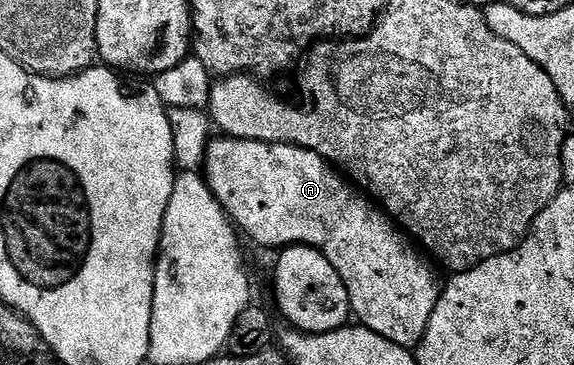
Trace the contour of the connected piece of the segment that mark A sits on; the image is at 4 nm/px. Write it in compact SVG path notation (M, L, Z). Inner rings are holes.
M225 135L217 139L211 140L206 148L204 176L214 198L222 204L222 210L235 226L243 234L246 232L256 244L273 251L291 245L309 245L311 249L319 249L328 263L336 267L340 279L344 279L353 316L359 317L357 320L363 326L392 343L417 347L432 319L432 311L436 311L440 281L434 278L433 271L426 266L427 258L411 244L407 234L369 196L359 192L320 155L299 145L269 145L263 141Z

